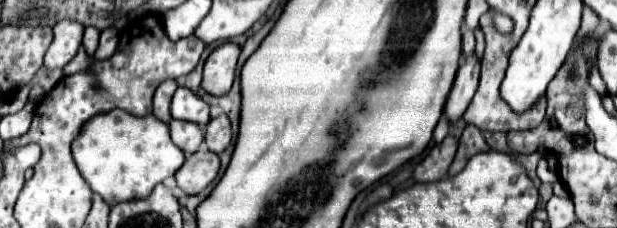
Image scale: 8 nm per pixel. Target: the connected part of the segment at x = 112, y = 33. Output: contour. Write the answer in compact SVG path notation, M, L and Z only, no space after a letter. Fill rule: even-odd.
M107 28L101 32L101 40L99 40L99 48L97 48L93 58L95 60L107 60L117 52L119 46L119 36L115 28Z

